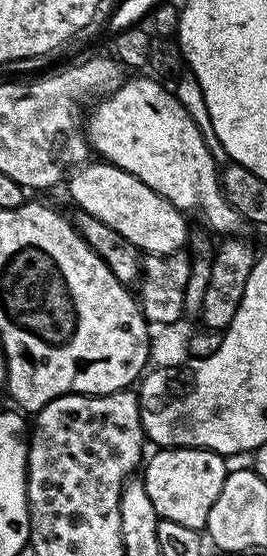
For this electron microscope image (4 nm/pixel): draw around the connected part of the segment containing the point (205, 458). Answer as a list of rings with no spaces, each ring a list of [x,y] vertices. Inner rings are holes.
[[[161,447],[156,452],[153,458],[150,456],[144,462],[143,480],[147,487],[147,496],[151,498],[158,518],[180,523],[182,527],[204,530],[207,515],[211,515],[211,507],[215,507],[219,491],[223,491],[225,457],[220,453],[212,453],[209,449]]]

